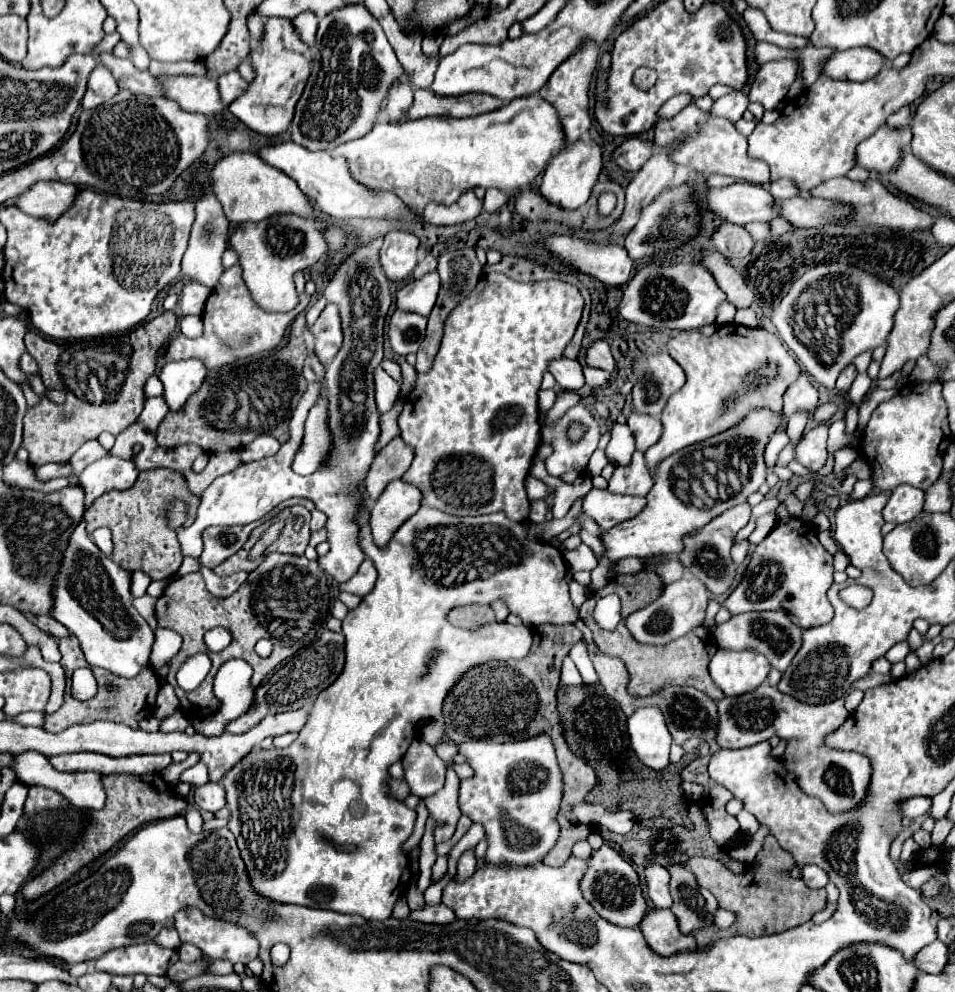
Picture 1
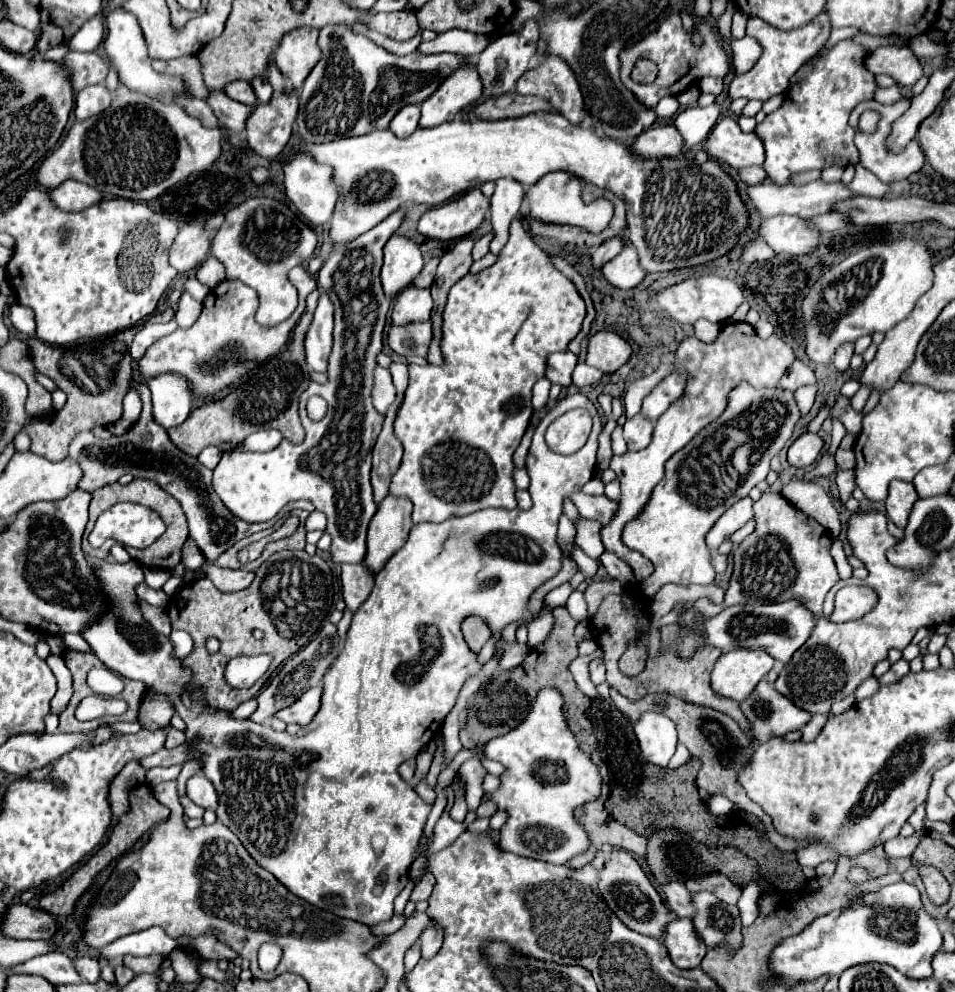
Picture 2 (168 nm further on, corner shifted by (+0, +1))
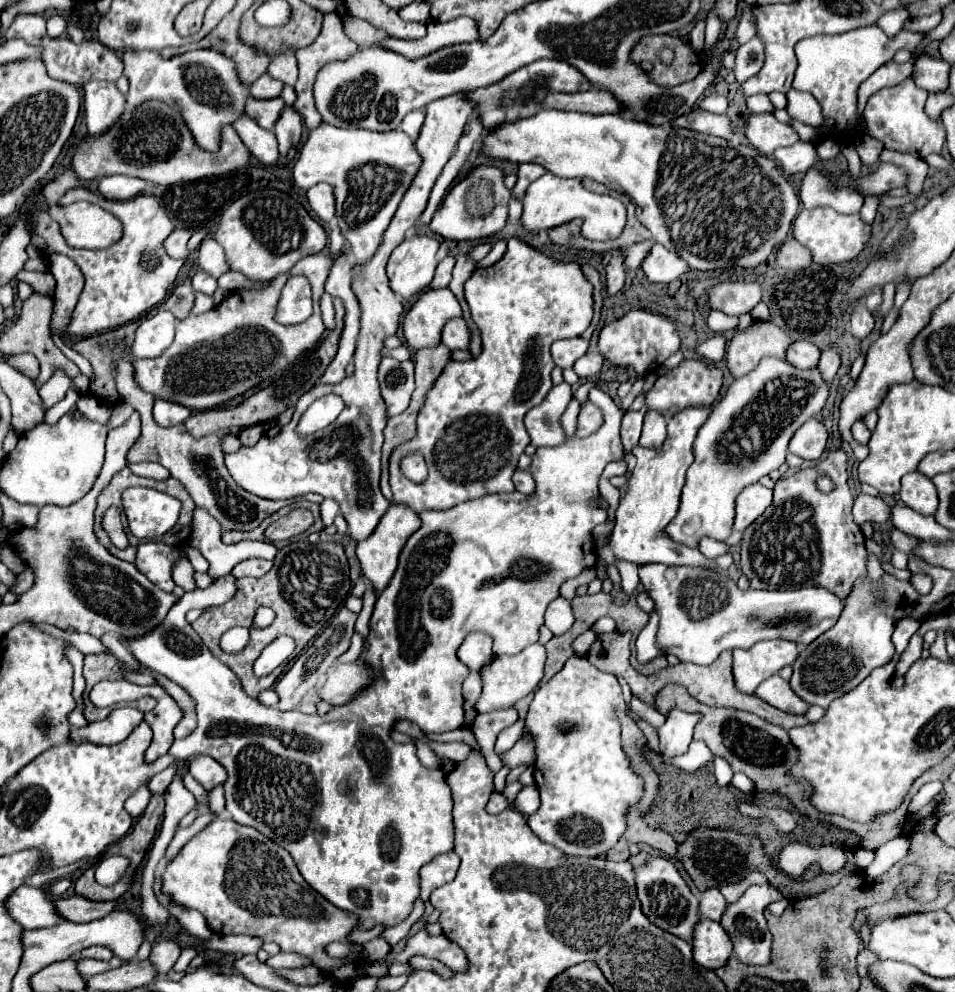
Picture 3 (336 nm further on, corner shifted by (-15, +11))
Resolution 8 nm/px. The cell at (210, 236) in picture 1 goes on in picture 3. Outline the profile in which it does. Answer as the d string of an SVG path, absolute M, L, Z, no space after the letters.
M176 229L166 241L164 247L168 249L168 253L172 253L172 257L178 259L188 259L190 257L190 249L188 249L188 239L192 235L192 229Z

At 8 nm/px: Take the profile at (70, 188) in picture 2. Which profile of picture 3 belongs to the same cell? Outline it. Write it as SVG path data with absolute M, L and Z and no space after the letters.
M112 175L112 177L102 177L98 181L98 191L106 199L130 199L134 195L140 195L148 191L148 183L124 175Z

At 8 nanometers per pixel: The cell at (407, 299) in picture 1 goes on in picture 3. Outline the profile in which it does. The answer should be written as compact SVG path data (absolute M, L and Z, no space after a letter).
M426 289L402 321L404 337L414 351L438 345L444 321L460 315L462 309L450 289Z

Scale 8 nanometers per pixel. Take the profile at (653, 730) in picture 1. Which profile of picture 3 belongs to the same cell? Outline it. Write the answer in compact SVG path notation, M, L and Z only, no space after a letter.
M672 709L668 713L666 723L658 729L660 751L664 755L670 755L670 757L686 753L688 745L692 741L692 733L694 733L696 723L698 723L698 715L696 713Z

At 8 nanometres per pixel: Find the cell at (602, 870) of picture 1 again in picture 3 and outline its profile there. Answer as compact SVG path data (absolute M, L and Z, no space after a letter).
M650 857L640 869L636 869L636 891L642 903L644 915L660 929L674 933L686 941L692 939L694 923L698 921L698 899L680 877L678 869L664 857Z

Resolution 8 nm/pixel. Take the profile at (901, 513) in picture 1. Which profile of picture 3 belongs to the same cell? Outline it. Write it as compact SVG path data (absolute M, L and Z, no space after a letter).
M912 471L902 477L902 489L900 499L910 509L922 513L922 515L934 515L938 505L938 495L934 483L924 477L920 471Z

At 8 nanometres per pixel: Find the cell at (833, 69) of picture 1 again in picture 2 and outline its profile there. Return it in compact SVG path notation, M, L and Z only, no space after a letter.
M879 47L865 57L865 67L871 73L887 73L901 87L913 87L923 77L923 67L919 59L913 59L909 47Z

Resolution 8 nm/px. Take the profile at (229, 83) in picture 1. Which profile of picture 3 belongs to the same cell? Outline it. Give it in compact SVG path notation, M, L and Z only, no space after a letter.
M264 73L250 85L250 95L256 99L274 99L280 95L282 87L284 87L282 81L276 81L268 73Z

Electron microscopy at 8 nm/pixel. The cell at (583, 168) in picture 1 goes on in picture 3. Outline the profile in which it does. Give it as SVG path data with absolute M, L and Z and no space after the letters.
M544 173L528 187L528 193L522 205L524 205L522 225L528 231L544 231L544 229L562 225L566 221L572 221L576 217L582 217L584 237L592 241L606 241L606 239L618 237L626 223L626 207L616 197L588 191L582 187L580 179L560 179L560 177L552 177L550 173Z

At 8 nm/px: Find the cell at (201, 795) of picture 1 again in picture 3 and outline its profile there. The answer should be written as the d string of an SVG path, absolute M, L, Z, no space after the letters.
M208 755L194 757L188 763L188 773L204 789L214 789L214 787L220 787L220 785L226 783L226 771L224 771L224 767L218 761L214 761L212 757L208 757Z

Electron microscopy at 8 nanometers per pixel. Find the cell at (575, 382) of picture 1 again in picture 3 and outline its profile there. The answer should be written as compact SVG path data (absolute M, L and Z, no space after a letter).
M582 337L562 339L552 345L552 359L560 369L572 369L574 363L588 351L588 341Z

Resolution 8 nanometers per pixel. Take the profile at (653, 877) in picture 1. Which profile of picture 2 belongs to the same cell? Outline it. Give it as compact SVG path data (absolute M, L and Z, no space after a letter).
M669 883L663 887L665 897L667 897L667 905L669 909L677 915L677 917L689 917L693 919L695 915L695 907L693 907L693 899L691 893L687 891L687 887L683 883Z

